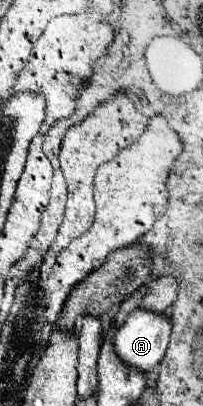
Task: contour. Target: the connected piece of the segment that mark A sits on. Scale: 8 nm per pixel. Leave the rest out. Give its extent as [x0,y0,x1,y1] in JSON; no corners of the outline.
[114,310,170,372]

